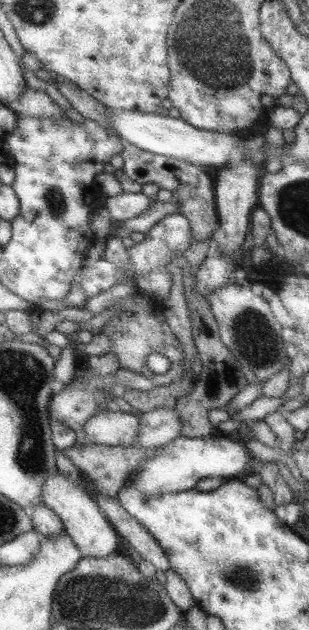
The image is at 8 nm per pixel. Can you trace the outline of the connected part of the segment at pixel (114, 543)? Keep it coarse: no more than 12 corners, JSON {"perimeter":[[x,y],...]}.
{"perimeter":[[47,474],[41,503],[81,557],[117,553],[121,537],[82,476]]}

